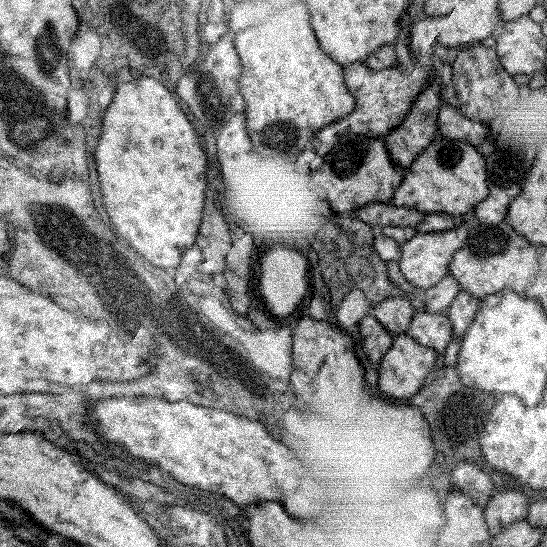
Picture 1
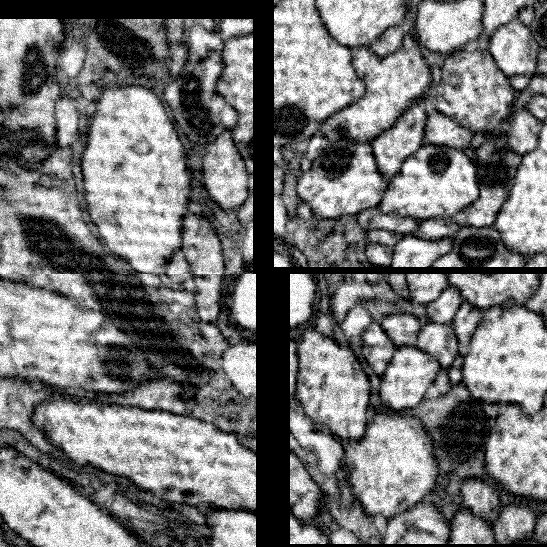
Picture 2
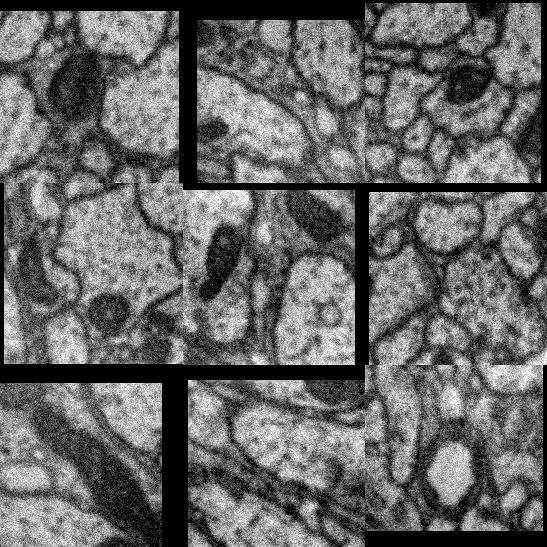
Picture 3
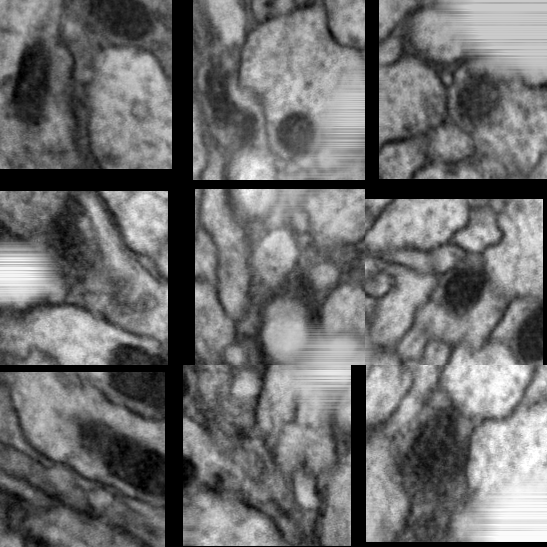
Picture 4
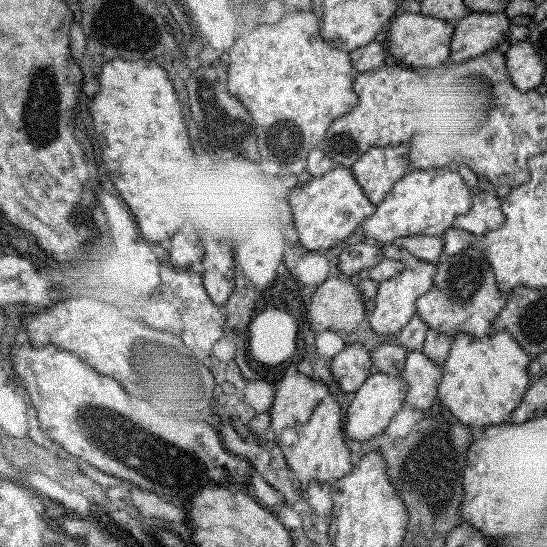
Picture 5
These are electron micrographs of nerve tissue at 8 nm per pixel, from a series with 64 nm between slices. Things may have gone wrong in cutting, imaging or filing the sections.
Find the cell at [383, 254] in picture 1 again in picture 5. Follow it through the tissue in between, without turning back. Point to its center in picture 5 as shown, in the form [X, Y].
[381, 273]

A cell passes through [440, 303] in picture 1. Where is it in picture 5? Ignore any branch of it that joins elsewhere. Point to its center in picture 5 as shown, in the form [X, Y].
[412, 337]

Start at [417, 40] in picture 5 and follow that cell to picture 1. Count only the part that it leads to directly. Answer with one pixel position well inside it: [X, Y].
[457, 23]

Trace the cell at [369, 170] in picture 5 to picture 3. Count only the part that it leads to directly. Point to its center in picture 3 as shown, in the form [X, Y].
[395, 350]

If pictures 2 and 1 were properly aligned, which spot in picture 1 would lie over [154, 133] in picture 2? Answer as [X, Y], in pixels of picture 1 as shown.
[166, 123]

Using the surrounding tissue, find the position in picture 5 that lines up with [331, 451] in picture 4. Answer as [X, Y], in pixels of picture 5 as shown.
[346, 452]

